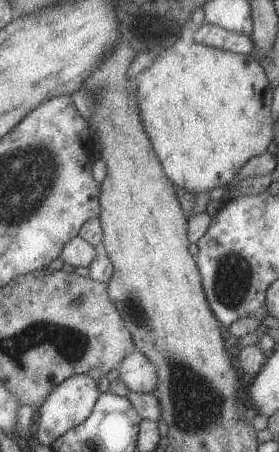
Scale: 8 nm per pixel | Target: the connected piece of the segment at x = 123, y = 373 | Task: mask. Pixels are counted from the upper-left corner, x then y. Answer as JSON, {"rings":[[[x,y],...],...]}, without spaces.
{"rings":[[[132,351],[117,368],[118,378],[132,393],[152,393],[157,383],[154,365],[141,353]]]}

